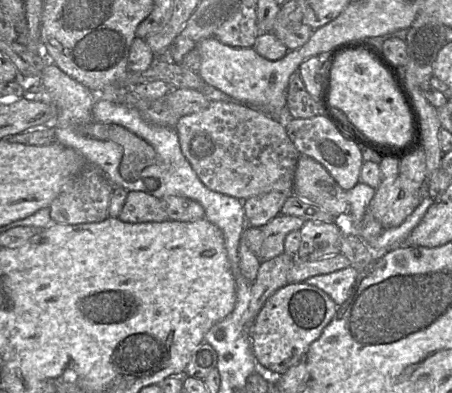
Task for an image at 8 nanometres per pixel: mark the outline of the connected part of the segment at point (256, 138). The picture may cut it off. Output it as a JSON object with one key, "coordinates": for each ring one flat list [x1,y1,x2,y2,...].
{"coordinates":[[211,101,206,109,180,117,175,128,182,153,209,189,241,201,271,191,293,193,300,153,284,124,264,110,239,102]]}

